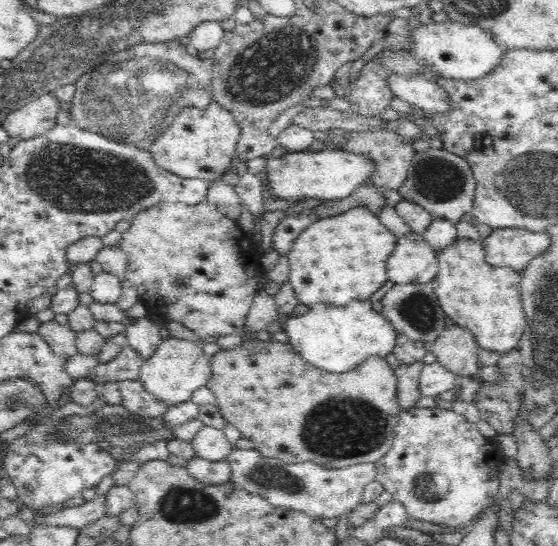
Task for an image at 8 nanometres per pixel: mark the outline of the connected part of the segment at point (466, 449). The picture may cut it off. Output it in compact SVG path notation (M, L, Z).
M413 407L407 411L403 411L399 415L399 422L395 427L395 436L392 442L392 447L385 456L382 456L375 463L377 467L377 478L383 486L384 490L388 490L392 494L392 498L403 503L407 514L410 519L425 520L425 522L432 522L433 524L440 524L441 526L453 526L456 528L462 528L463 526L469 526L480 514L487 508L493 496L497 495L497 491L500 487L499 470L500 464L507 460L507 456L503 453L501 445L495 438L485 437L481 434L479 427L476 424L467 422L467 419L457 412L453 412L451 409L441 409L439 407L433 408L420 408Z

